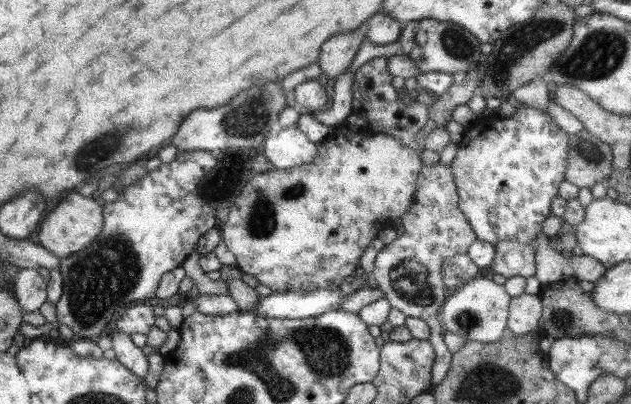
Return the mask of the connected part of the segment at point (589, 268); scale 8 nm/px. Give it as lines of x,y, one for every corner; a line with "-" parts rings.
538,232
534,238
536,252
534,252
534,278
543,286
556,281
574,279
596,282
606,269
596,259
589,256
570,256
565,258
554,250
550,250
549,237

